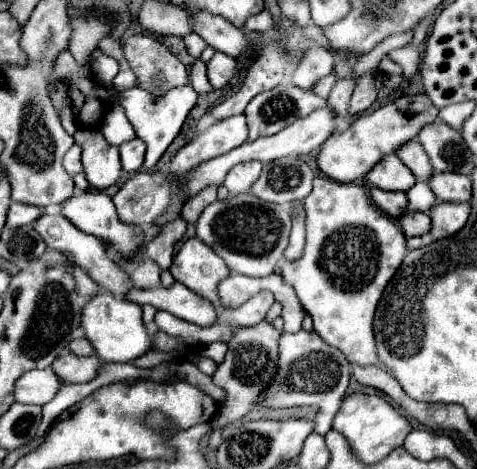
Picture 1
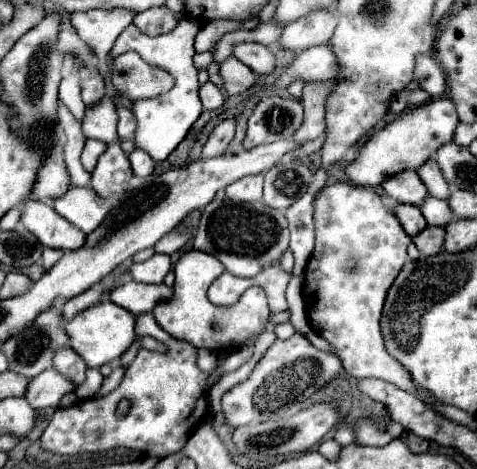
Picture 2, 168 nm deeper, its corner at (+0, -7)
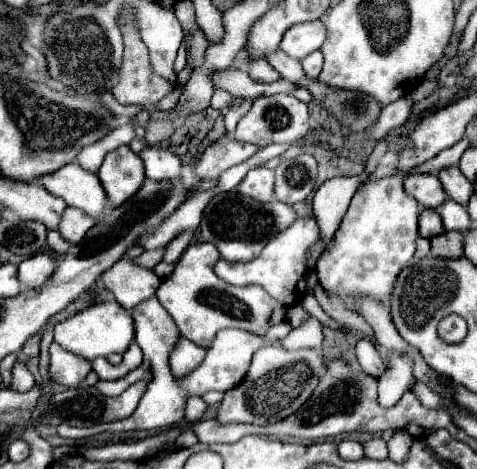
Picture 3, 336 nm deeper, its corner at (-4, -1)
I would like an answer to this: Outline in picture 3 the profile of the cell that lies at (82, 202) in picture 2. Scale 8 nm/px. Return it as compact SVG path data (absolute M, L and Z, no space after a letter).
M71 163L55 173L47 173L39 177L39 183L49 193L63 197L67 205L79 207L91 217L99 217L107 205L107 195L97 175L85 171L79 163Z

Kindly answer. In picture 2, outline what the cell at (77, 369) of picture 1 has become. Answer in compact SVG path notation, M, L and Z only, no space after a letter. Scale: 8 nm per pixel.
M49 369L43 371L41 375L33 377L29 389L27 389L27 401L33 409L43 409L43 407L59 407L59 401L63 395L73 393L77 387L59 375L59 371Z

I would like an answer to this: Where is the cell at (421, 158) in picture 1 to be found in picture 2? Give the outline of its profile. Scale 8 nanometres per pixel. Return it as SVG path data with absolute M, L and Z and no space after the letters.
M429 159L427 163L423 163L423 167L417 169L417 175L421 177L421 181L427 187L427 191L429 191L431 197L437 197L437 199L447 199L449 197L451 187L443 179L443 175L441 175L435 159Z

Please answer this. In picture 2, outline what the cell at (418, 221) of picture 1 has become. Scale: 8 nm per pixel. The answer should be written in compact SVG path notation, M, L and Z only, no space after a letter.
M425 227L423 231L419 231L419 235L413 237L413 243L421 253L437 255L443 249L443 237L445 237L443 227Z

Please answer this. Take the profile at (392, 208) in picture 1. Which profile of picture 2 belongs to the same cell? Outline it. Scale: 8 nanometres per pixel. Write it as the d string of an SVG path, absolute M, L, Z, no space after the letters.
M397 205L395 207L395 217L399 219L399 223L403 225L403 229L407 231L409 237L417 235L427 225L423 221L423 215L421 215L417 205Z

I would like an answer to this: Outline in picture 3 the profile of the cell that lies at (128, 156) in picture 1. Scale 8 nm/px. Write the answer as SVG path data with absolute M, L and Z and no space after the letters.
M145 147L139 155L145 163L145 173L153 181L171 181L181 179L181 159L171 151Z

